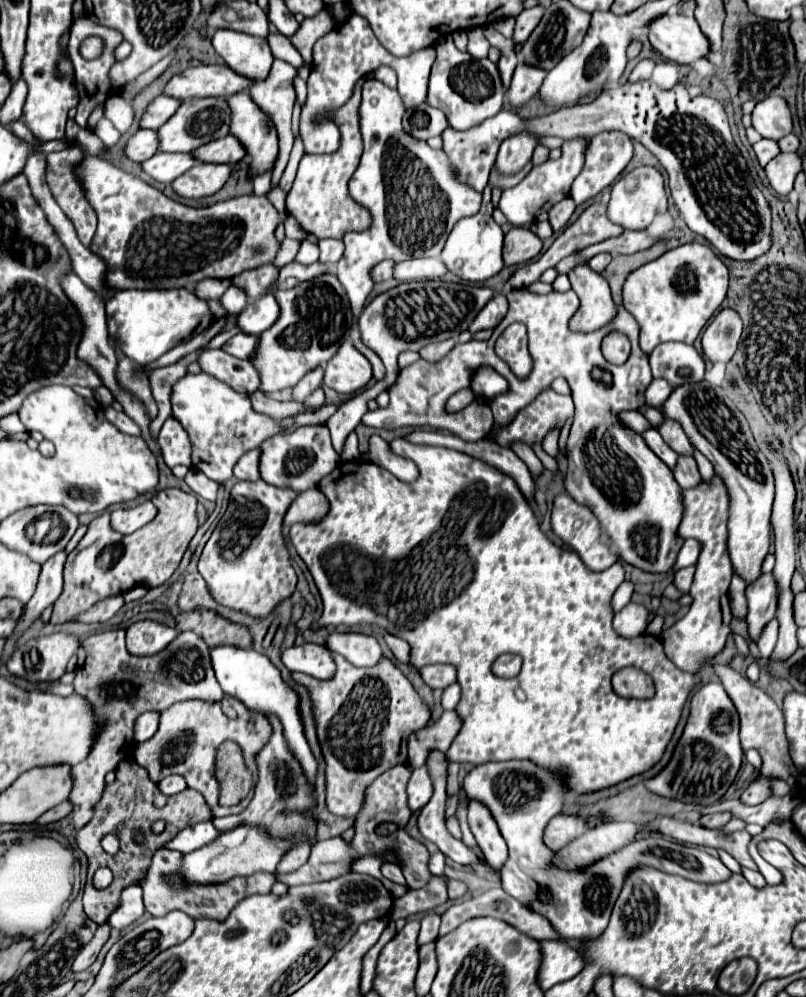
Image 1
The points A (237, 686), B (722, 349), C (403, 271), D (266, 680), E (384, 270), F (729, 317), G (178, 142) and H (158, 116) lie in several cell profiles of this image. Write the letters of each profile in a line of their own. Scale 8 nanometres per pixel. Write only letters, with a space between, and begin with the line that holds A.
A D
B F
C
E
G
H

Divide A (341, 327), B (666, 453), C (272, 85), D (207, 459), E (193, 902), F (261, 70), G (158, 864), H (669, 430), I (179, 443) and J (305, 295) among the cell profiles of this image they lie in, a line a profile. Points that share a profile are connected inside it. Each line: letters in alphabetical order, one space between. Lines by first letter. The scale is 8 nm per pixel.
A J
B
C
D
E G
F
H
I

